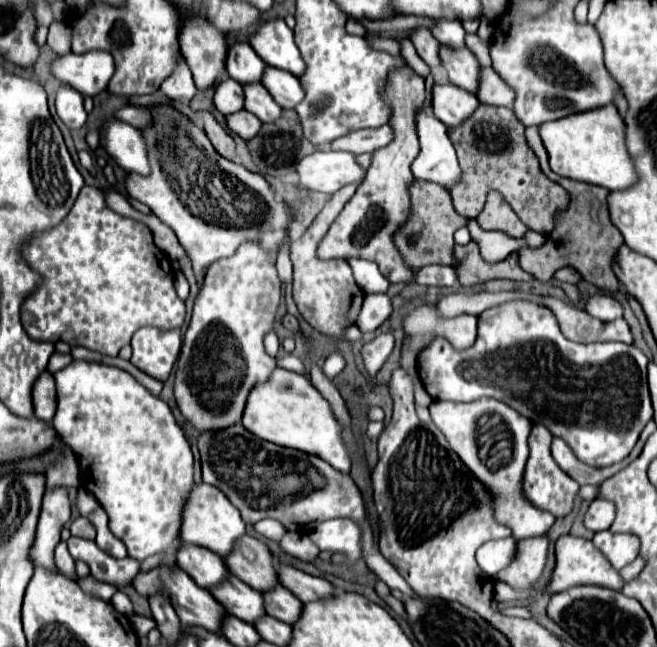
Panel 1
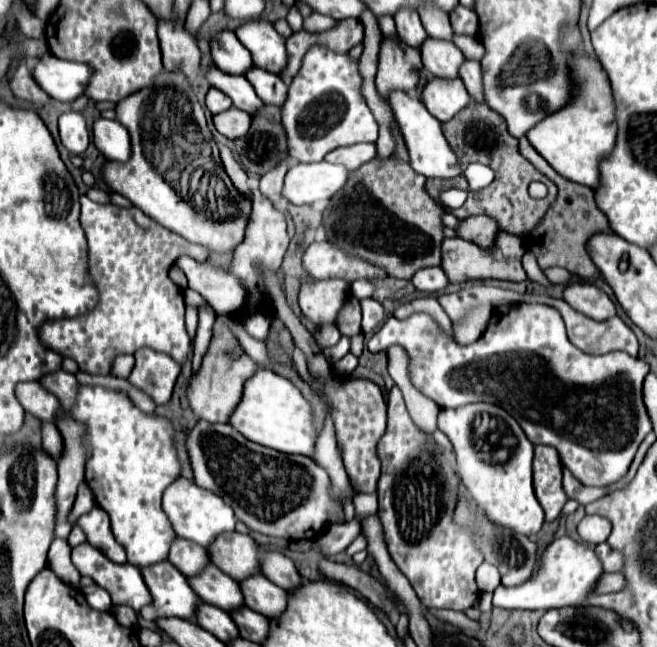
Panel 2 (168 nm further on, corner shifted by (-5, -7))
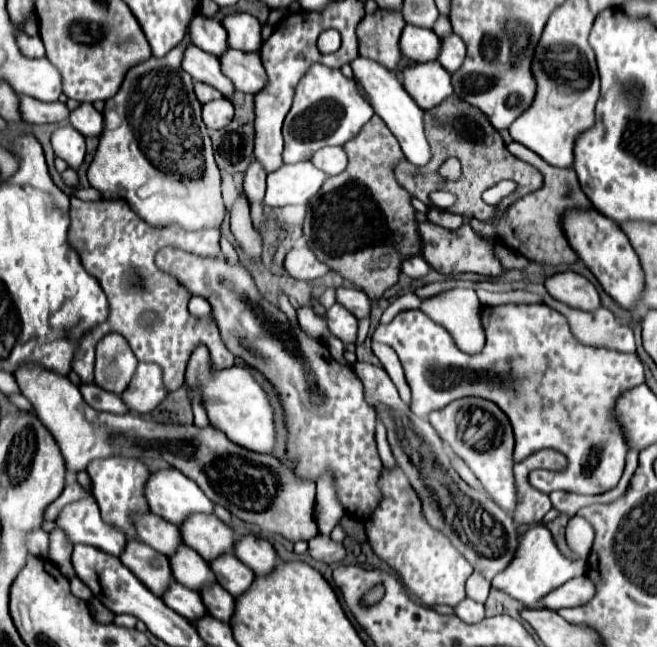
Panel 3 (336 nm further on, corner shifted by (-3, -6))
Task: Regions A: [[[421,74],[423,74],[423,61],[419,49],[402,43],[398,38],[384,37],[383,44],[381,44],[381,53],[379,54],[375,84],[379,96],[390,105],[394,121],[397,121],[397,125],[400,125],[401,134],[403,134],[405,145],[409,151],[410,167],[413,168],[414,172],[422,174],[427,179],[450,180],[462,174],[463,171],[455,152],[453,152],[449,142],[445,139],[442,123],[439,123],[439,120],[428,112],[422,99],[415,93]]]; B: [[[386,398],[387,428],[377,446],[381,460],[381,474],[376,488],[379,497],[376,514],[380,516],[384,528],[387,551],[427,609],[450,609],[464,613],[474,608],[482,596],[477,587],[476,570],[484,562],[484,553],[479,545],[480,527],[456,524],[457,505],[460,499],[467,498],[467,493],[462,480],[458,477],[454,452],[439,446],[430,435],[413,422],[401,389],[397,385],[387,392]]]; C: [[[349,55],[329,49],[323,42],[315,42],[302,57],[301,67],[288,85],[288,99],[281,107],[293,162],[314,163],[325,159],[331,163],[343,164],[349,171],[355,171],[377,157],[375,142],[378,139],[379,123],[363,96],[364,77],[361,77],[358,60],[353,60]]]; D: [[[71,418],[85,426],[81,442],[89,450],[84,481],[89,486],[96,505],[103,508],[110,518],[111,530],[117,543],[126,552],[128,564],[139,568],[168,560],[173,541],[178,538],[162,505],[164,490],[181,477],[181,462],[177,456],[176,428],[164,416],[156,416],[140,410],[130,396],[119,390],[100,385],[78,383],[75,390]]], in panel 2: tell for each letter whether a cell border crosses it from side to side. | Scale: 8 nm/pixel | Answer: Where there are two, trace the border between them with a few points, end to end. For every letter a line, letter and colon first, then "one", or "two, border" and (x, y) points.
A: two, border (415, 93), (397, 90), (390, 96), (388, 102)
B: one
C: two, border (374, 143), (358, 141), (348, 145), (340, 145), (329, 151), (324, 158)
D: one

